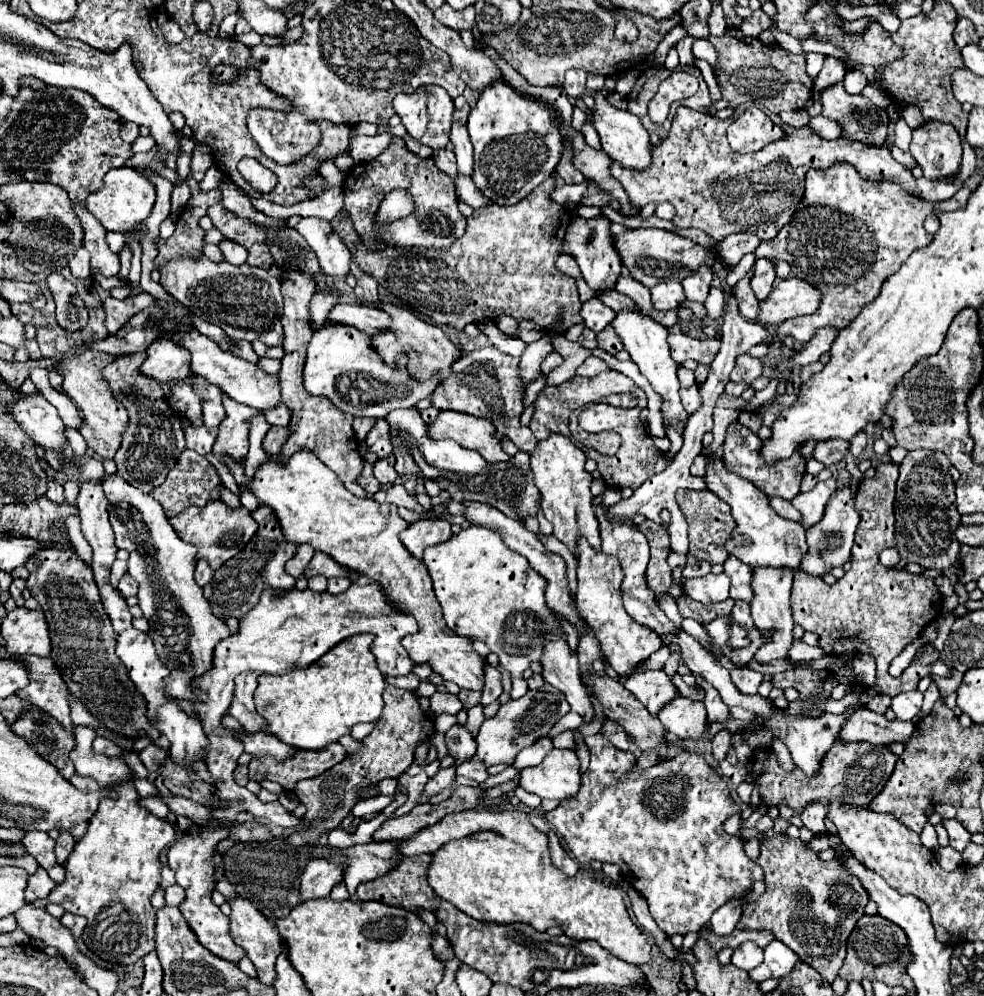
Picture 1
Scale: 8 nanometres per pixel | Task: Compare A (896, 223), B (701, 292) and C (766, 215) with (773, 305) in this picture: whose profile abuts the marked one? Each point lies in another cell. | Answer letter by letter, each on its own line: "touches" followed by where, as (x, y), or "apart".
A: touches (819, 304)
B: apart
C: apart

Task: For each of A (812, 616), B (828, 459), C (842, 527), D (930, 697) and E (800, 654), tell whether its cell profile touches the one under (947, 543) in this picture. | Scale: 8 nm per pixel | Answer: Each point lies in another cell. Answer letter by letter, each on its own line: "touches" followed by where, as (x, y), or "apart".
A: touches (894, 506)
B: apart
C: apart
D: apart
E: apart

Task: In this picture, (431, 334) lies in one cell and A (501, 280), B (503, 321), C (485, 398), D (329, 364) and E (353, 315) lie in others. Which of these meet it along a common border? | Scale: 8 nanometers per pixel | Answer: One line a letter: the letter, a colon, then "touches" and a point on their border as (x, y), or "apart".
A: touches (422, 318)
B: apart
C: touches (451, 366)
D: touches (405, 364)
E: touches (387, 319)

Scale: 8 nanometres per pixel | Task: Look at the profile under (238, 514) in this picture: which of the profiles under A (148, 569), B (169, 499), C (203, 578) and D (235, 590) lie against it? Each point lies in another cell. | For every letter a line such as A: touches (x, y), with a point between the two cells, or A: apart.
A: touches (182, 539)
B: touches (194, 505)
C: touches (208, 562)
D: touches (245, 544)

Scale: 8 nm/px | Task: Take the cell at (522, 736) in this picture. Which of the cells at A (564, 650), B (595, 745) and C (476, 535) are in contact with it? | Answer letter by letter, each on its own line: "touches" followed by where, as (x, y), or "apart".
A: touches (561, 693)
B: apart
C: touches (521, 696)

